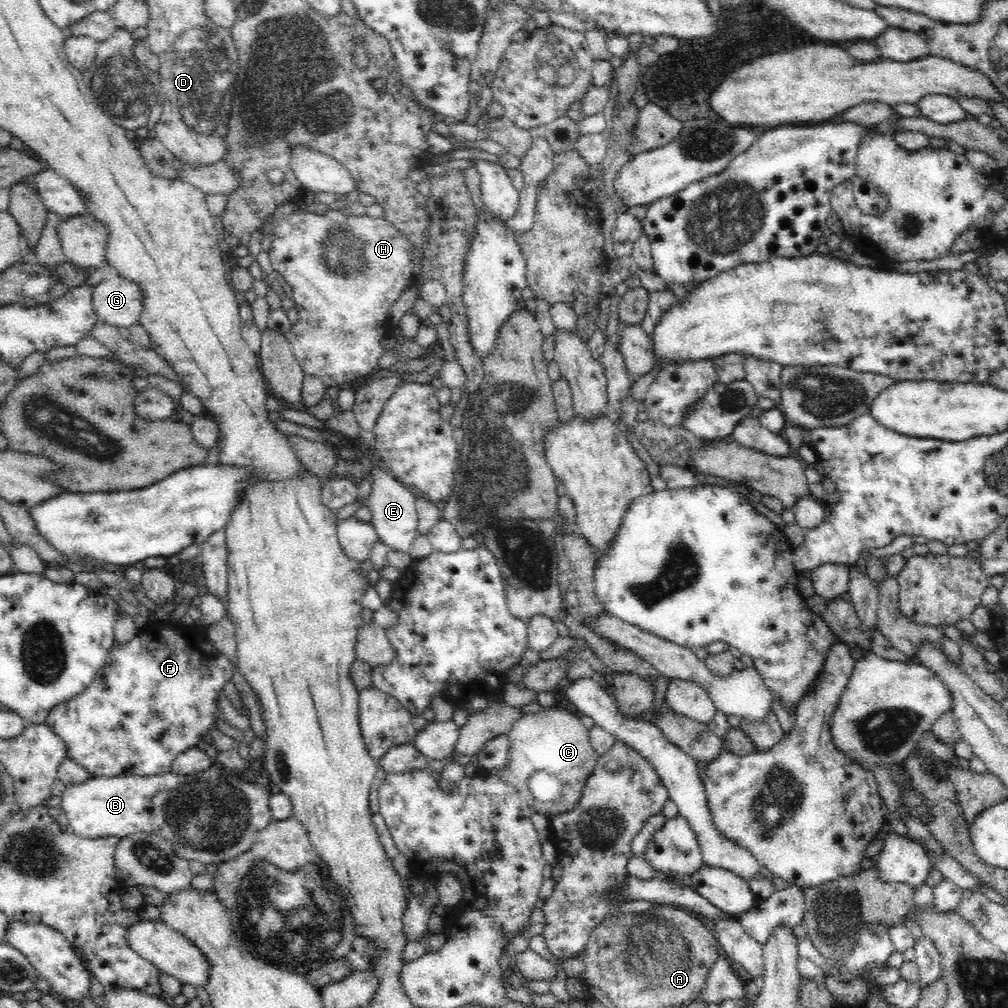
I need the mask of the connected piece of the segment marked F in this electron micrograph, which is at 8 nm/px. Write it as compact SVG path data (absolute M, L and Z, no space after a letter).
M171 621L168 623L162 622L159 632L156 634L156 638L154 638L154 634L147 632L147 627L140 631L139 635L134 636L125 646L114 642L114 648L110 650L107 662L104 662L102 668L98 668L92 684L88 685L78 696L73 696L70 700L57 704L45 718L45 723L49 725L50 730L66 744L67 758L87 768L92 777L130 776L132 774L136 776L152 776L168 772L171 770L173 760L178 754L196 747L199 740L209 738L210 728L215 726L216 718L222 717L222 720L225 720L223 714L218 709L218 698L222 696L224 685L231 680L232 674L234 674L234 662L224 656L220 650L217 650L212 642L209 642L204 635L203 629L196 627L184 628Z

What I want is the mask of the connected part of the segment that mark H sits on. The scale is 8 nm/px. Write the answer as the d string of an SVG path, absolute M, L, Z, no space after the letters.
M342 203L325 208L322 215L300 208L285 216L273 228L272 246L267 252L270 256L270 263L272 263L272 269L282 276L286 280L286 284L290 286L295 306L299 311L298 322L291 324L290 330L284 335L291 344L291 352L305 375L316 376L327 387L348 387L354 380L360 380L360 378L372 374L378 368L378 359L386 352L385 348L383 348L383 338L390 333L390 329L393 329L388 317L390 308L398 300L400 294L414 284L414 264L411 261L413 251L411 248L409 240L385 217L373 218L366 214L359 216L348 215L342 211Z

